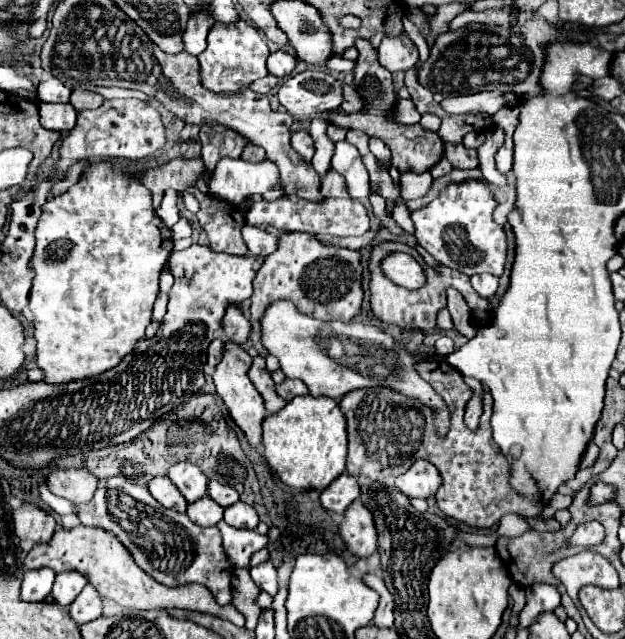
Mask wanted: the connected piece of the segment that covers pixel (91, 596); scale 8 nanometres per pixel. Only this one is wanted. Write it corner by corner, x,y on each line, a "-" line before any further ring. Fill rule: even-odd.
86,585
82,593
70,603
70,617
76,623
88,623
92,619
98,619
102,615
102,605
100,605
100,595
94,587

